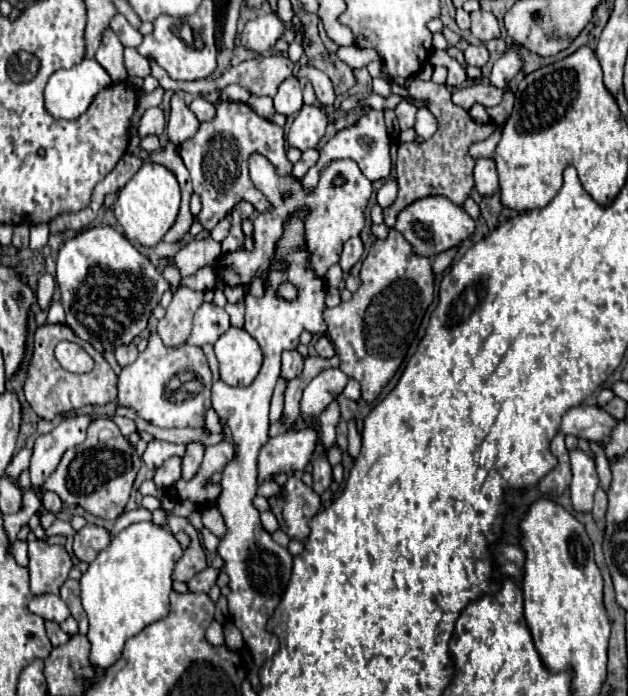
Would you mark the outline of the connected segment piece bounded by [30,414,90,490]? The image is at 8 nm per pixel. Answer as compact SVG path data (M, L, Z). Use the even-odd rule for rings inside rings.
M80 414L62 420L52 432L42 434L34 440L32 446L32 458L30 458L30 480L36 490L42 490L44 478L54 472L58 466L58 460L68 448L74 448L82 444L86 438L86 428L90 424L90 418Z

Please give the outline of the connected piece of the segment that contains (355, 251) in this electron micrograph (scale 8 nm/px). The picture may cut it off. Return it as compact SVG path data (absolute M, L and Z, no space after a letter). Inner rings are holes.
M356 236L344 244L344 250L340 254L340 268L348 272L360 258L362 258L362 240Z

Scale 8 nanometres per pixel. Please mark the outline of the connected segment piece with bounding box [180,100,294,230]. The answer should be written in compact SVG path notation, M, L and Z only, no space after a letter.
M224 100L218 102L216 118L212 122L204 122L194 140L180 144L182 160L190 172L194 192L202 200L202 210L196 220L206 230L212 230L234 208L234 204L238 204L238 200L248 200L258 212L266 212L270 202L266 196L262 196L262 192L258 192L258 188L254 188L254 184L250 184L246 172L246 156L250 156L250 152L260 152L276 166L280 176L286 176L292 172L294 164L288 160L284 146L284 130L270 120L260 118L248 104Z

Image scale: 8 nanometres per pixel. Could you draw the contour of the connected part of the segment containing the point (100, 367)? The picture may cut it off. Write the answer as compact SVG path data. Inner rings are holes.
M50 324L50 326L38 326L36 328L36 332L34 332L34 350L32 350L32 356L30 356L30 360L28 360L28 376L26 376L26 382L24 382L24 394L26 394L26 400L30 402L30 406L32 406L32 410L40 416L40 418L44 418L44 420L52 420L56 414L70 414L70 412L74 412L74 408L76 410L80 410L80 408L84 408L84 406L104 406L104 404L108 404L108 402L112 402L112 400L116 400L116 396L118 396L118 390L116 390L116 384L118 384L118 376L114 374L114 370L108 366L108 362L104 360L104 356L102 356L102 352L98 352L98 350L94 350L90 344L86 344L84 340L78 340L78 336L74 336L74 332L66 326L66 324ZM62 340L70 340L70 342L76 342L78 346L82 346L92 358L94 358L94 368L92 368L92 372L88 372L88 374L72 374L72 372L66 372L64 368L60 368L58 366L58 362L56 362L56 358L54 358L54 348L56 348L56 344L58 342L62 342ZM56 368L60 368L64 374L60 374L60 376L56 376L58 372L56 372Z

